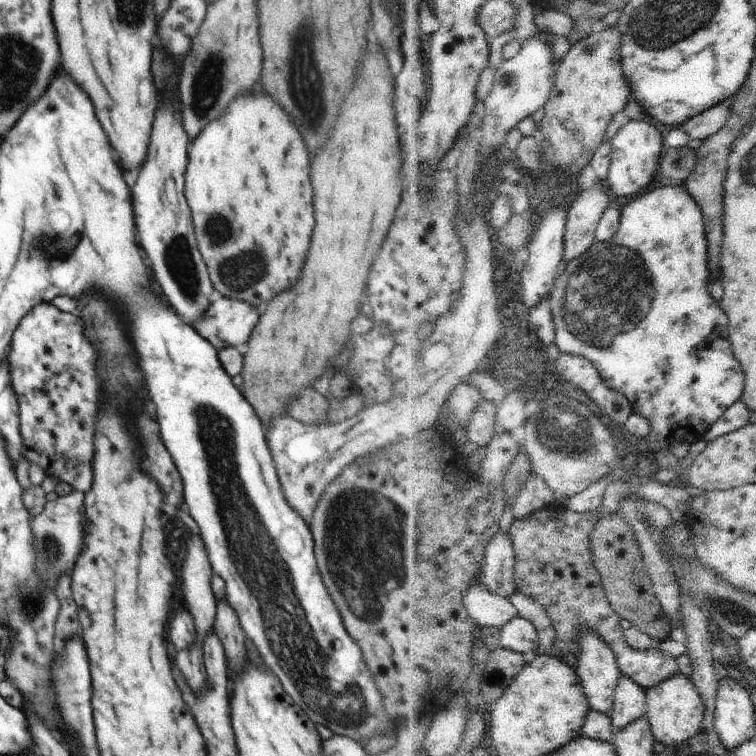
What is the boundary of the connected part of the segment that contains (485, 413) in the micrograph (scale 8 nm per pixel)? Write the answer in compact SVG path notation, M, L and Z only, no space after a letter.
M487 399L482 401L482 404L476 409L468 428L471 442L489 448L493 438L497 435L499 407L499 404Z

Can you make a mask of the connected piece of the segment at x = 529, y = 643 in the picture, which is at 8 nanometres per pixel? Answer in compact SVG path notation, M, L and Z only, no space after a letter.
M515 618L503 628L500 647L524 653L531 658L538 655L541 649L541 632L530 620Z

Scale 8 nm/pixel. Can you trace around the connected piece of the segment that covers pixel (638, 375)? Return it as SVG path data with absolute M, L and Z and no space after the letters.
M667 186L644 194L623 210L620 230L614 235L609 244L598 240L585 255L573 260L562 271L551 294L551 301L557 326L557 346L561 353L588 357L598 367L606 384L615 391L625 394L633 404L636 413L644 415L652 423L652 432L646 437L650 446L658 450L681 444L692 444L703 440L710 429L744 396L746 388L746 372L740 360L734 356L732 340L730 340L730 318L722 312L722 304L710 292L713 272L711 270L711 244L707 232L705 212L701 204L693 197L689 189L684 187Z

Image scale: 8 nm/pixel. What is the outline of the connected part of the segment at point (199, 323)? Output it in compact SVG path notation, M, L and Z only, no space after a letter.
M222 296L192 326L216 350L240 346L249 341L260 318L260 309L247 302Z

